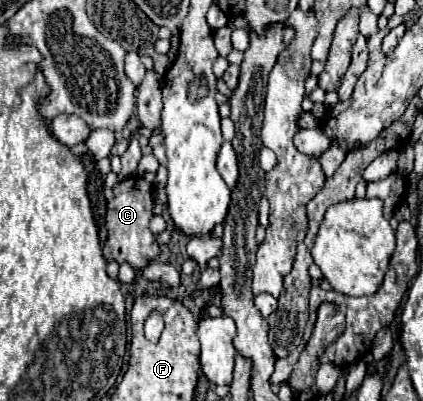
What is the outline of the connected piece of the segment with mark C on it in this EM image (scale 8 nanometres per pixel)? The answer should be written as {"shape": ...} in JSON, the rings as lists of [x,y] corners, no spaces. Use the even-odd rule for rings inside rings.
{"shape":[[[132,175],[114,187],[114,199],[107,203],[108,236],[102,249],[107,262],[130,263],[132,269],[140,271],[146,267],[146,263],[150,263],[160,253],[154,235],[148,231],[148,221],[152,217],[152,203],[154,203],[152,185],[144,177]]]}

